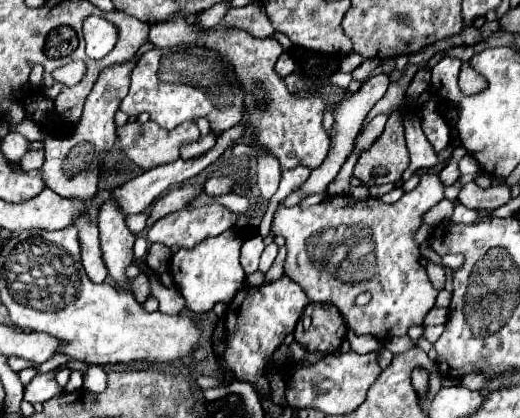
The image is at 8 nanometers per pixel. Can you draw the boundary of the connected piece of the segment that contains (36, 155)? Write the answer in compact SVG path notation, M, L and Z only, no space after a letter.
M34 149L28 151L22 159L20 159L20 167L24 171L32 171L32 169L40 169L44 163L44 149Z

